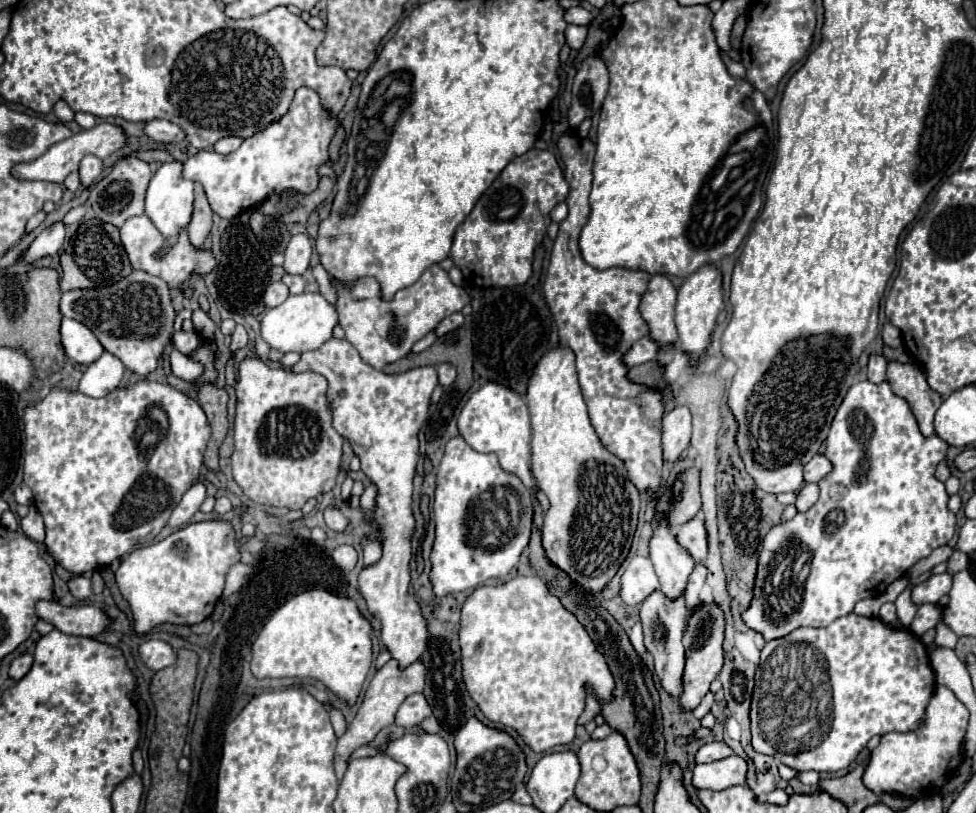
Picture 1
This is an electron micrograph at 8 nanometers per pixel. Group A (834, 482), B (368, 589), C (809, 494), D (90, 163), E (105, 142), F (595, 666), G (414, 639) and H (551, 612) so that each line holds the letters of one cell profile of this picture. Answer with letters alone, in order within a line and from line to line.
A
B G
C
D
E
F H

